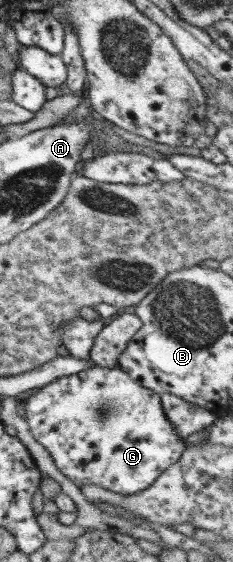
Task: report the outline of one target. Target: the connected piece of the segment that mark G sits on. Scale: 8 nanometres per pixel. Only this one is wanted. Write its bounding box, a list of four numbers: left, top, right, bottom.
[22,367,186,495]

